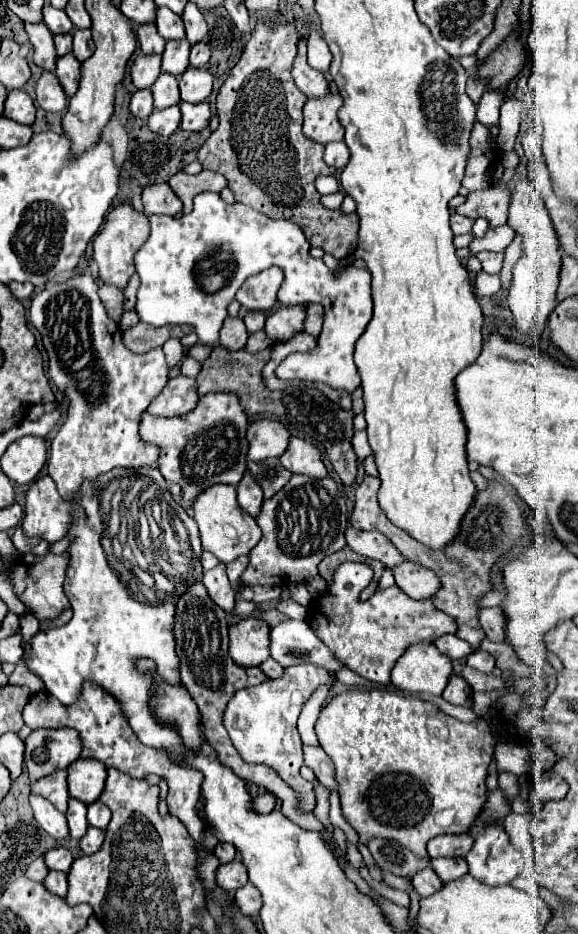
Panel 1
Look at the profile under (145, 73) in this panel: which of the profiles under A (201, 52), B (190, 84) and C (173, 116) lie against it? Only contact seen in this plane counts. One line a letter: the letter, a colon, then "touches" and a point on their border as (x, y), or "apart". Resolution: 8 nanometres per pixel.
A: apart
B: apart
C: apart

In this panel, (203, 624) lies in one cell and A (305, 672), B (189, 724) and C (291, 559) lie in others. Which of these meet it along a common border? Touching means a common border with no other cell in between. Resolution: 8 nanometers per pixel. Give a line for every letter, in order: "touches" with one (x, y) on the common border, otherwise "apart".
A: touches (257, 762)
B: touches (196, 706)
C: apart

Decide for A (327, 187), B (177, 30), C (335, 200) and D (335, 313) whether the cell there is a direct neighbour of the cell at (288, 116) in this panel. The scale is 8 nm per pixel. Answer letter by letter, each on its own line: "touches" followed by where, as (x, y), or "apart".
A: touches (316, 179)
B: apart
C: touches (325, 206)
D: touches (278, 218)

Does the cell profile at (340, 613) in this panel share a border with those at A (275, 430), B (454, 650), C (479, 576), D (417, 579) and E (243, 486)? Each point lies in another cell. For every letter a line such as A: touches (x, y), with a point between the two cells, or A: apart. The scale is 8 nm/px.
A: apart
B: touches (442, 635)
C: touches (445, 613)
D: touches (409, 595)
E: apart

